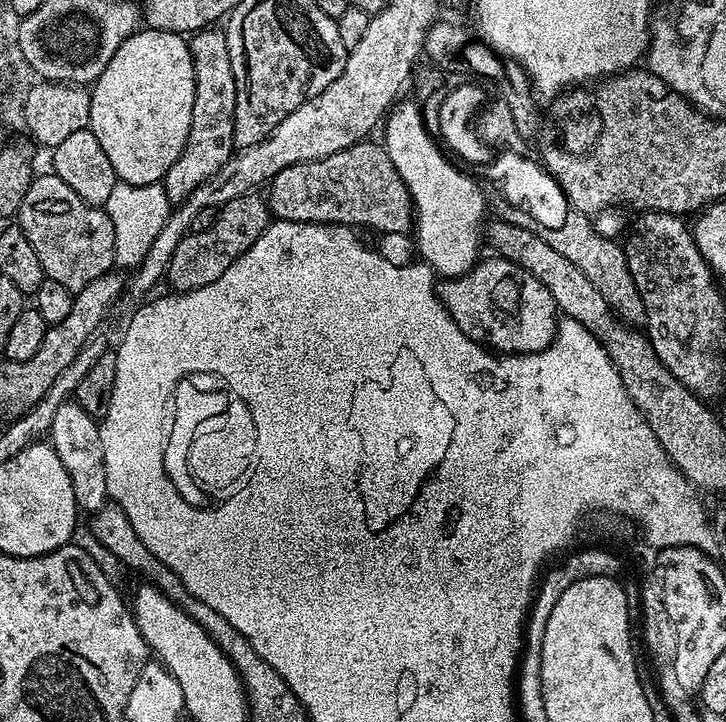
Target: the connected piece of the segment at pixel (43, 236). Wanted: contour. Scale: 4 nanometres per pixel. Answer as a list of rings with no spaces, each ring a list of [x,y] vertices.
[[[37,175],[29,186],[18,213],[18,227],[30,238],[45,277],[75,294],[90,286],[94,278],[113,271],[114,227],[103,207],[82,202],[62,178],[47,175]]]

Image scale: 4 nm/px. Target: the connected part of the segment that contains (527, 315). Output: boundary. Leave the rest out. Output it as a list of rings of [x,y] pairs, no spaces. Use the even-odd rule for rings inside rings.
[[[498,255],[491,259],[481,259],[466,275],[453,276],[439,285],[438,295],[450,318],[458,322],[462,334],[500,354],[548,348],[558,323],[558,309],[550,290],[522,266]]]

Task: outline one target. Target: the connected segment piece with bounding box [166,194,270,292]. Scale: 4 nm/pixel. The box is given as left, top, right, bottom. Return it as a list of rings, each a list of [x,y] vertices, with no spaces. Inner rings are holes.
[[[260,194],[239,196],[226,202],[217,211],[214,226],[205,232],[189,231],[183,236],[170,258],[170,266],[166,277],[167,283],[173,284],[176,292],[189,292],[198,290],[198,286],[206,286],[218,278],[229,268],[262,233],[267,230],[270,223],[270,213],[267,199]]]

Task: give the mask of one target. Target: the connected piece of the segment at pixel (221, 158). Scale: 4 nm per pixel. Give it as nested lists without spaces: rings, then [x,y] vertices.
[[[219,27],[204,28],[200,32],[191,33],[188,40],[190,58],[194,62],[194,110],[190,114],[190,134],[186,134],[186,146],[182,146],[182,154],[166,170],[162,185],[166,198],[172,206],[181,204],[210,174],[223,166],[234,155],[232,135],[234,134],[234,106],[236,105],[236,83],[234,82],[234,66],[230,66],[230,50],[228,37]]]

